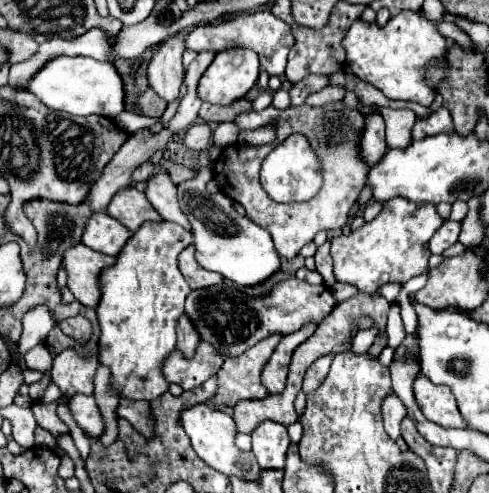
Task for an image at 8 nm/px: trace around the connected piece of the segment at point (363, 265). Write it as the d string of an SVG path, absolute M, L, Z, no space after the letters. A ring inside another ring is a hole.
M402 198L388 200L372 222L366 222L350 236L342 234L330 240L336 280L352 284L360 292L378 292L378 288L386 282L404 284L410 278L424 274L430 258L428 242L442 222L444 220L432 204L412 204Z

